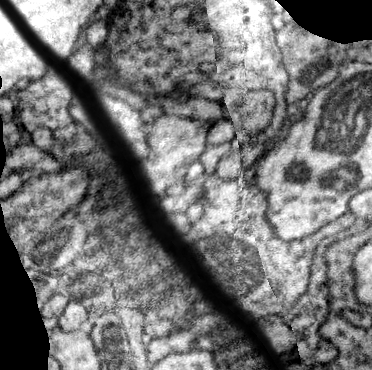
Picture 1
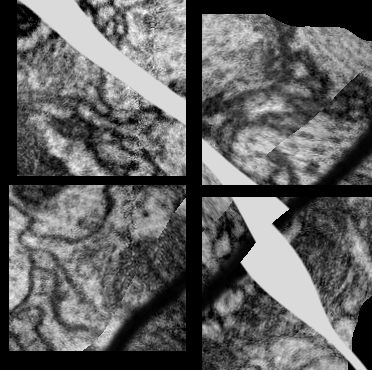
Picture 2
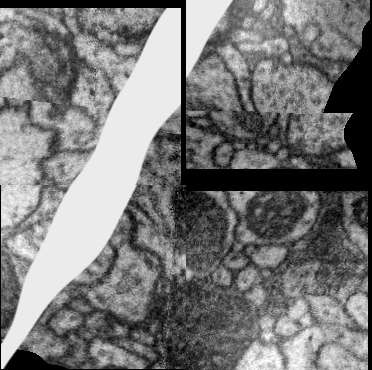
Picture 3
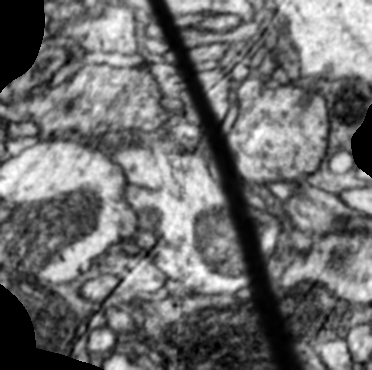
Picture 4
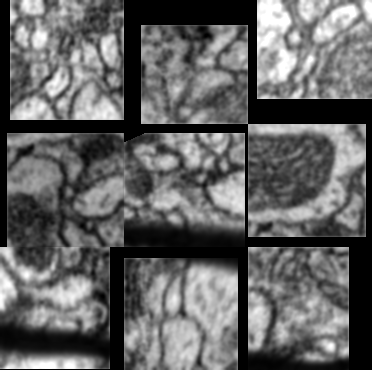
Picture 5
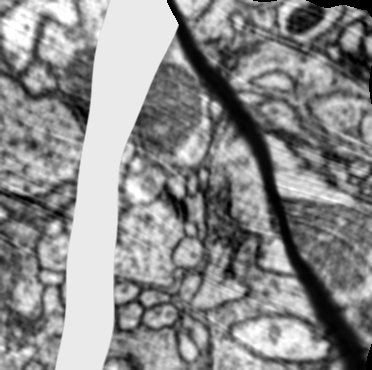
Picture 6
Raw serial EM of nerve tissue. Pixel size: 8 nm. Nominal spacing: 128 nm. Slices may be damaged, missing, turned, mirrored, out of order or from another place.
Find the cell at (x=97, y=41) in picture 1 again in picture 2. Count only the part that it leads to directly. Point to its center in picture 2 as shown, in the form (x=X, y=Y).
(x=300, y=70)

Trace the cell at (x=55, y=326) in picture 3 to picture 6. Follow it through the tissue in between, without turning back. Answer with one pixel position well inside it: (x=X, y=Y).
(x=285, y=339)

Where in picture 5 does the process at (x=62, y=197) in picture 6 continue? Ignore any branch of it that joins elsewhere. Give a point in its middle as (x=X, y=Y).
(x=309, y=8)

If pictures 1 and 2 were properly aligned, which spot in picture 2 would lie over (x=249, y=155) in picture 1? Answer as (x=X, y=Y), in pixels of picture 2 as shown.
(x=134, y=154)

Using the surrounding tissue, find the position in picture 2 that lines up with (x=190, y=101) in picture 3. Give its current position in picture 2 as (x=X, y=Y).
(x=178, y=164)

